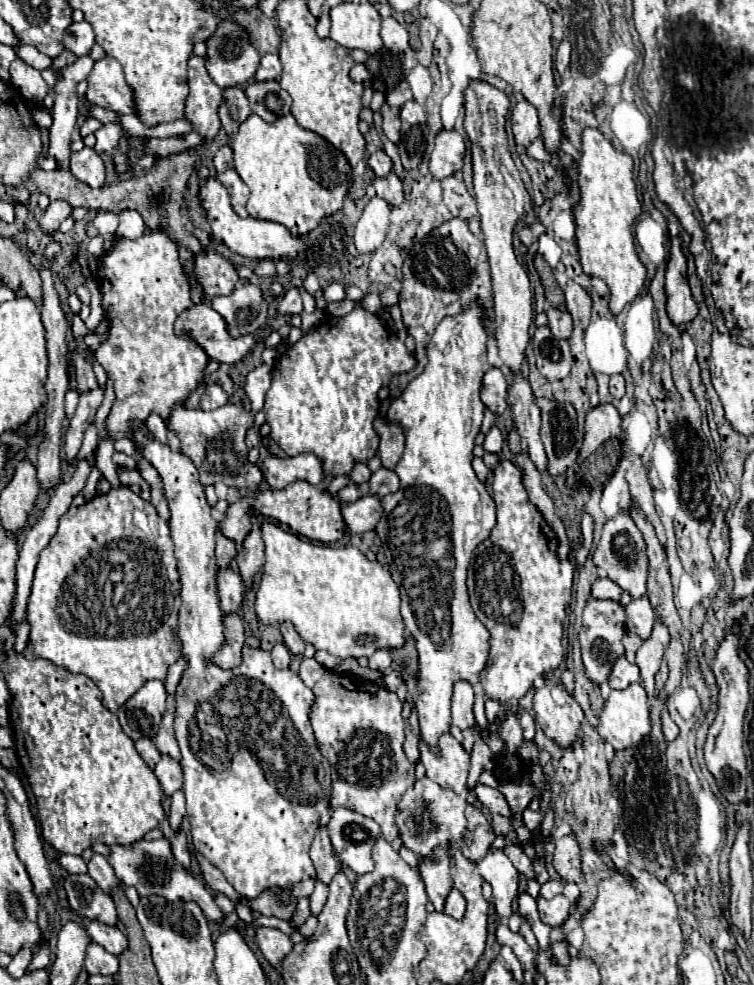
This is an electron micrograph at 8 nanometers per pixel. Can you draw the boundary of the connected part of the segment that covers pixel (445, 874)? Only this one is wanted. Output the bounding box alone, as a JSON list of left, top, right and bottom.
[418,847,452,913]

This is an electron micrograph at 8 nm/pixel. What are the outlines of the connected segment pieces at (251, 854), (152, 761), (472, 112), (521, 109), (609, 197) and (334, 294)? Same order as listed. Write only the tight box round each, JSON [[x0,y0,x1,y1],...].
[[132,425,330,897],[136,737,160,769],[464,79,534,371],[510,97,540,147],[572,127,646,315],[322,283,346,301]]

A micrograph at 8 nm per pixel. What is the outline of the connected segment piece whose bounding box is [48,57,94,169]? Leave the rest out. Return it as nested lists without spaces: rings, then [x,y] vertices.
[[[89,57],[89,62],[74,62],[62,69],[60,79],[54,85],[54,107],[52,107],[52,127],[50,127],[50,145],[48,155],[56,159],[60,169],[70,167],[70,143],[72,131],[76,125],[76,85],[86,80],[94,61]]]

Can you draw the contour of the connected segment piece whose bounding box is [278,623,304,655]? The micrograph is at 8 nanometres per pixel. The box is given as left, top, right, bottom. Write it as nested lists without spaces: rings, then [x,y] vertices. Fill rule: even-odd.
[[[280,623],[278,625],[284,637],[284,645],[290,649],[290,653],[294,655],[302,655],[304,653],[304,641],[300,639],[300,635],[296,633],[296,629],[292,627],[292,623]]]

